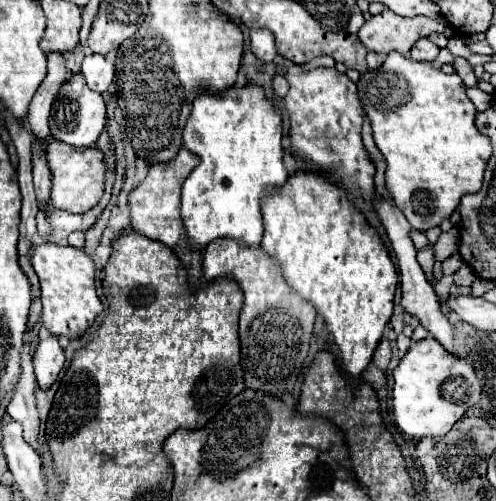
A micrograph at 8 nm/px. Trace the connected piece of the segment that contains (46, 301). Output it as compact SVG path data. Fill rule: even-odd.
M40 243L34 247L30 263L42 287L42 325L58 337L80 337L104 309L94 287L94 261L72 245Z

